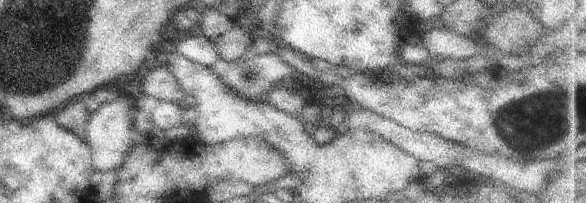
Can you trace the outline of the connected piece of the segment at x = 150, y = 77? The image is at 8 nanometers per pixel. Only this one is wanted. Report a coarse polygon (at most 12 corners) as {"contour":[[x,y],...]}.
{"contour":[[167,67],[146,70],[145,94],[185,105],[187,94]]}

